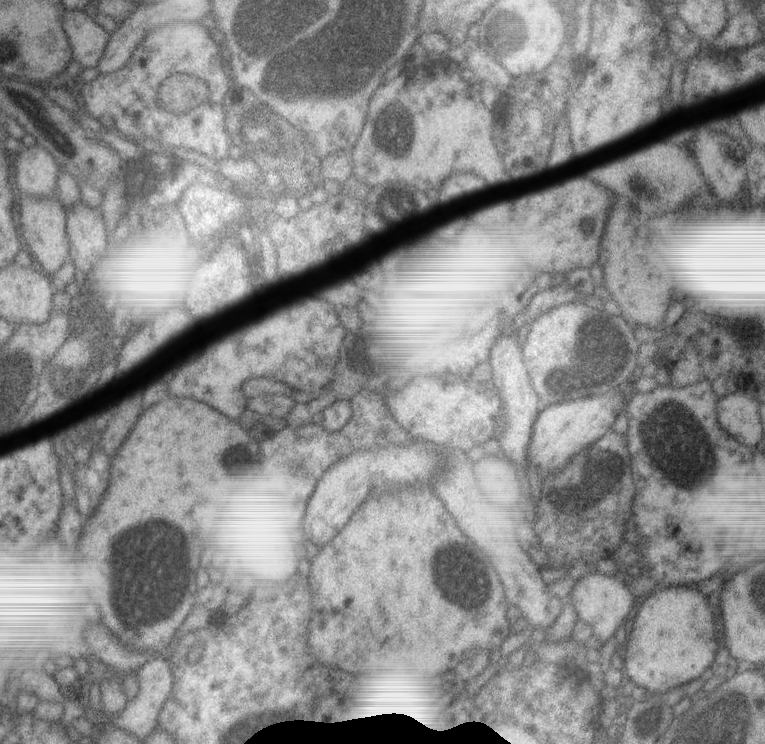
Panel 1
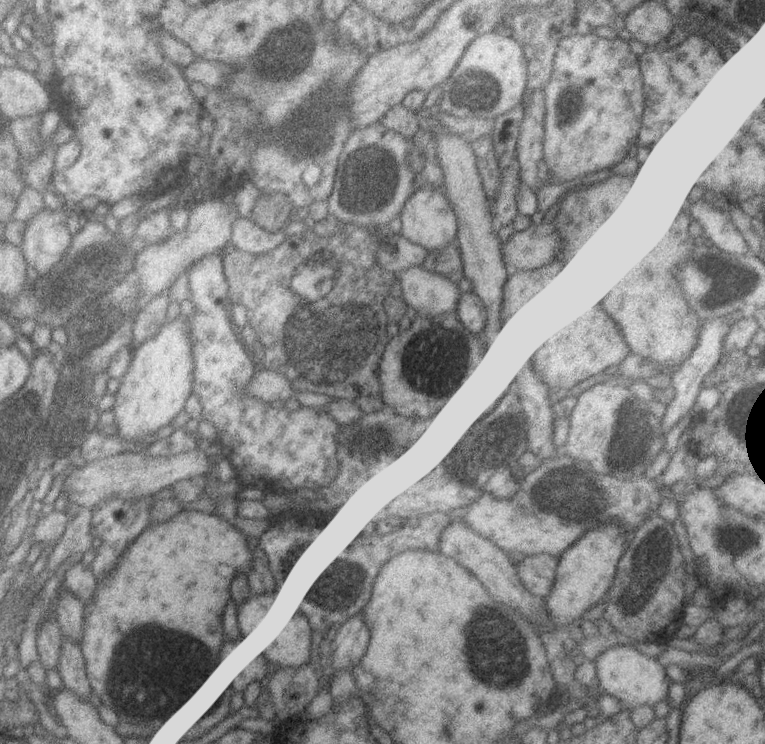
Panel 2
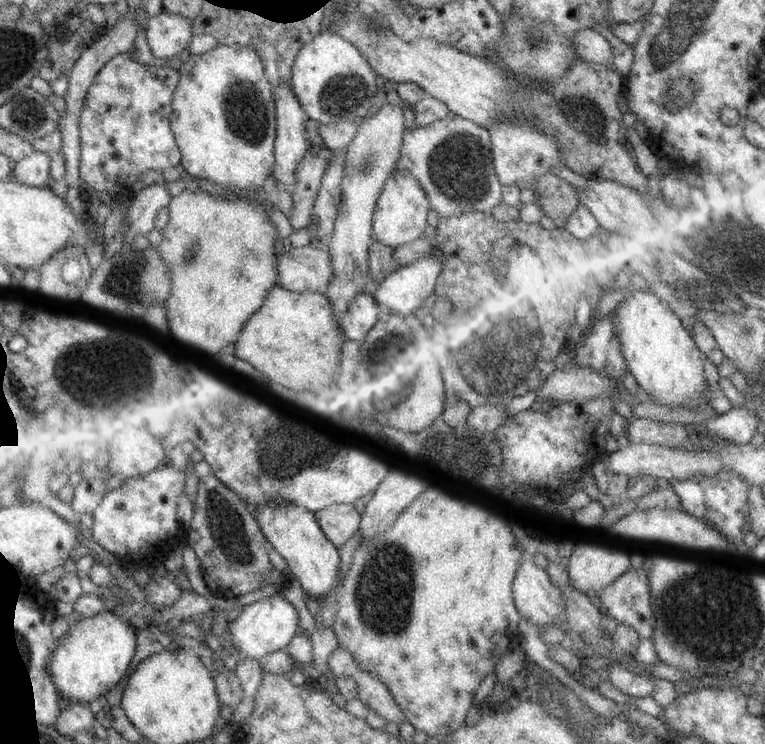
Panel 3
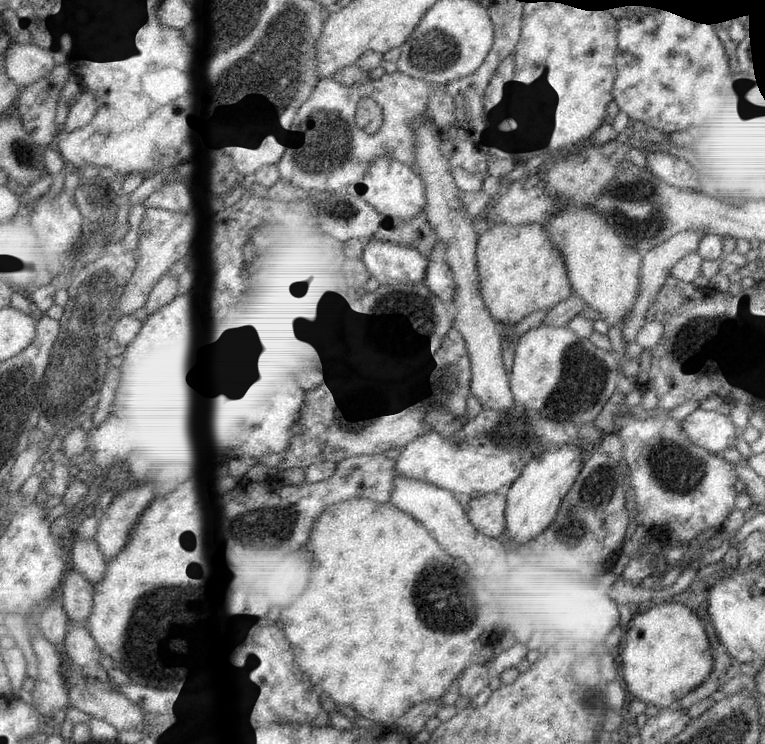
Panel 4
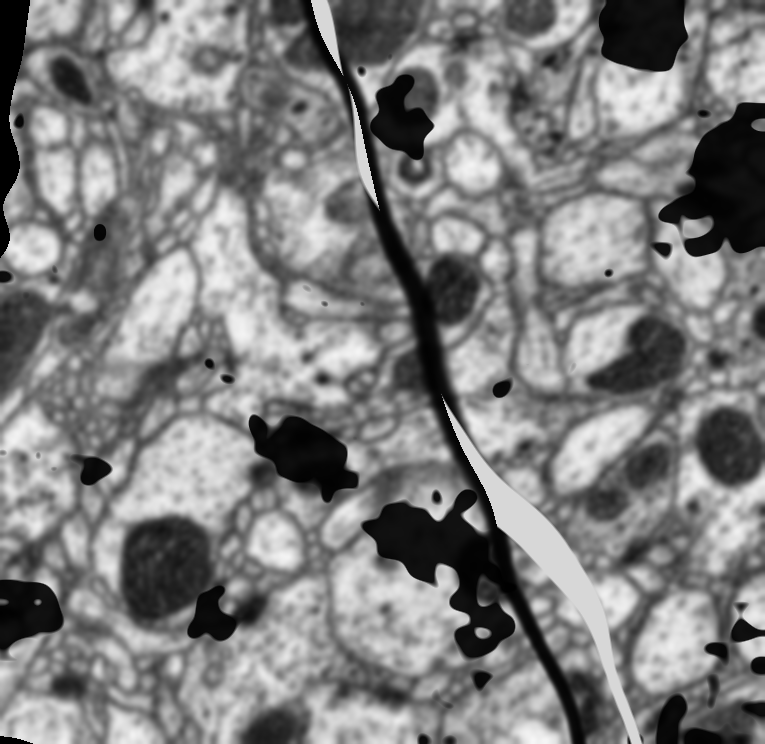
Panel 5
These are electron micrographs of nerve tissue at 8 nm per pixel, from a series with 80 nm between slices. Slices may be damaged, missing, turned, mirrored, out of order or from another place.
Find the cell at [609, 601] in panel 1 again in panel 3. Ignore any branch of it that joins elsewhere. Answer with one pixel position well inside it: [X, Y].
[269, 625]

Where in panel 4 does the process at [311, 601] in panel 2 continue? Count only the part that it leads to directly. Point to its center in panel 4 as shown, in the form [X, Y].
[258, 523]

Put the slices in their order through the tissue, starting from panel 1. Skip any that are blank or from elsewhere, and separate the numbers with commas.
1, 5, 4, 2, 3

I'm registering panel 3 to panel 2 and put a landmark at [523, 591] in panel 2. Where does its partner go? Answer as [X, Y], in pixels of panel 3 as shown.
[354, 542]

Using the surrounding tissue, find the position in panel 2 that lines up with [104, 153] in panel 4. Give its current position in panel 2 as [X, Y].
[93, 186]

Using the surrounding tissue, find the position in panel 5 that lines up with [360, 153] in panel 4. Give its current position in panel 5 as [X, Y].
[446, 112]

